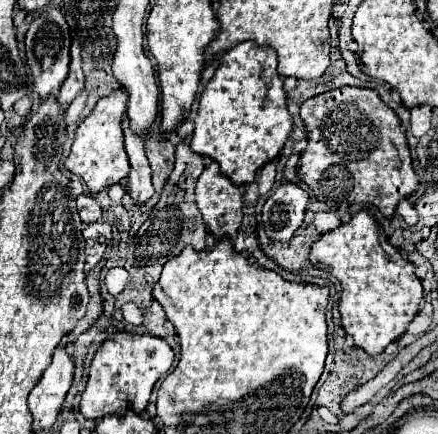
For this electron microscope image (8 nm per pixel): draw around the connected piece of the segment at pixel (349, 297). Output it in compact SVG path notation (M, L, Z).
M366 210L336 230L322 234L312 244L308 258L314 266L330 270L332 276L340 280L342 328L354 338L354 344L370 356L384 352L390 342L398 340L420 312L422 284L414 274L414 264L404 260L402 254L390 246Z

